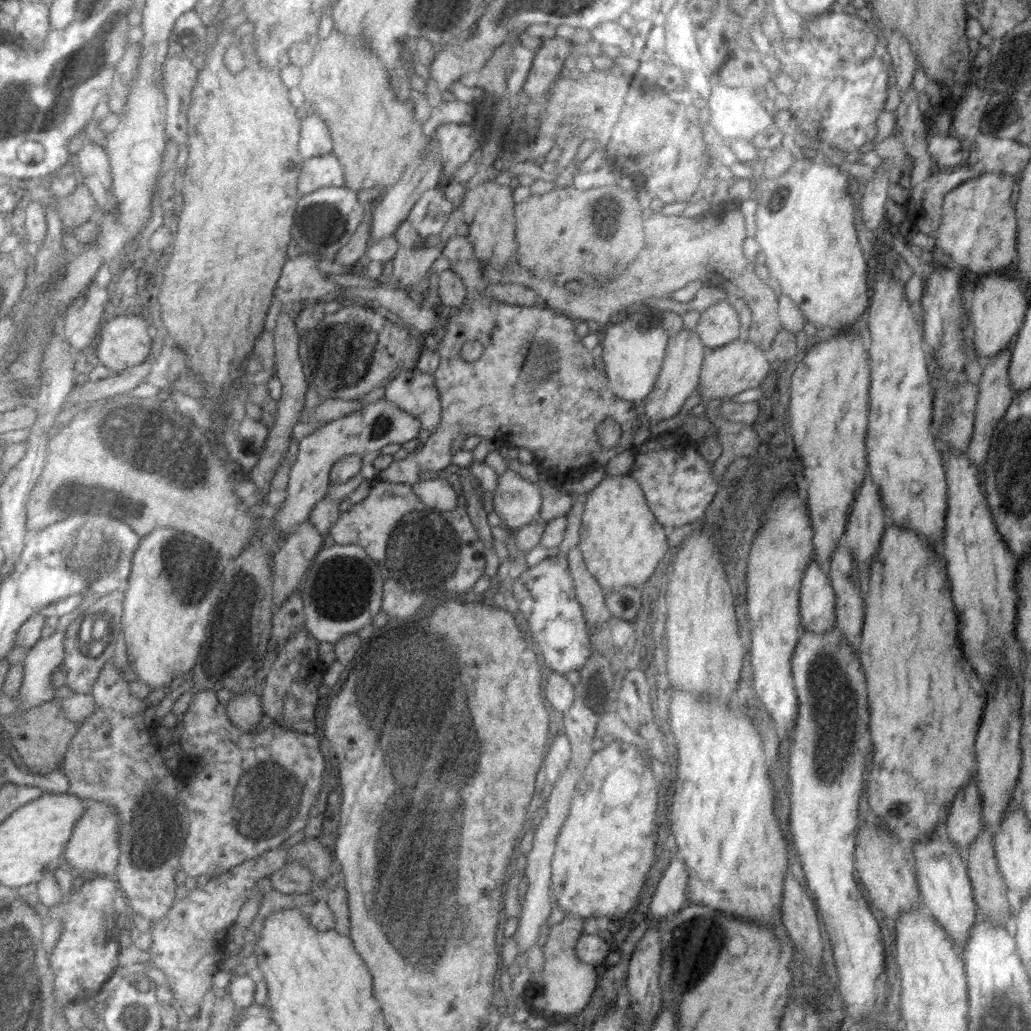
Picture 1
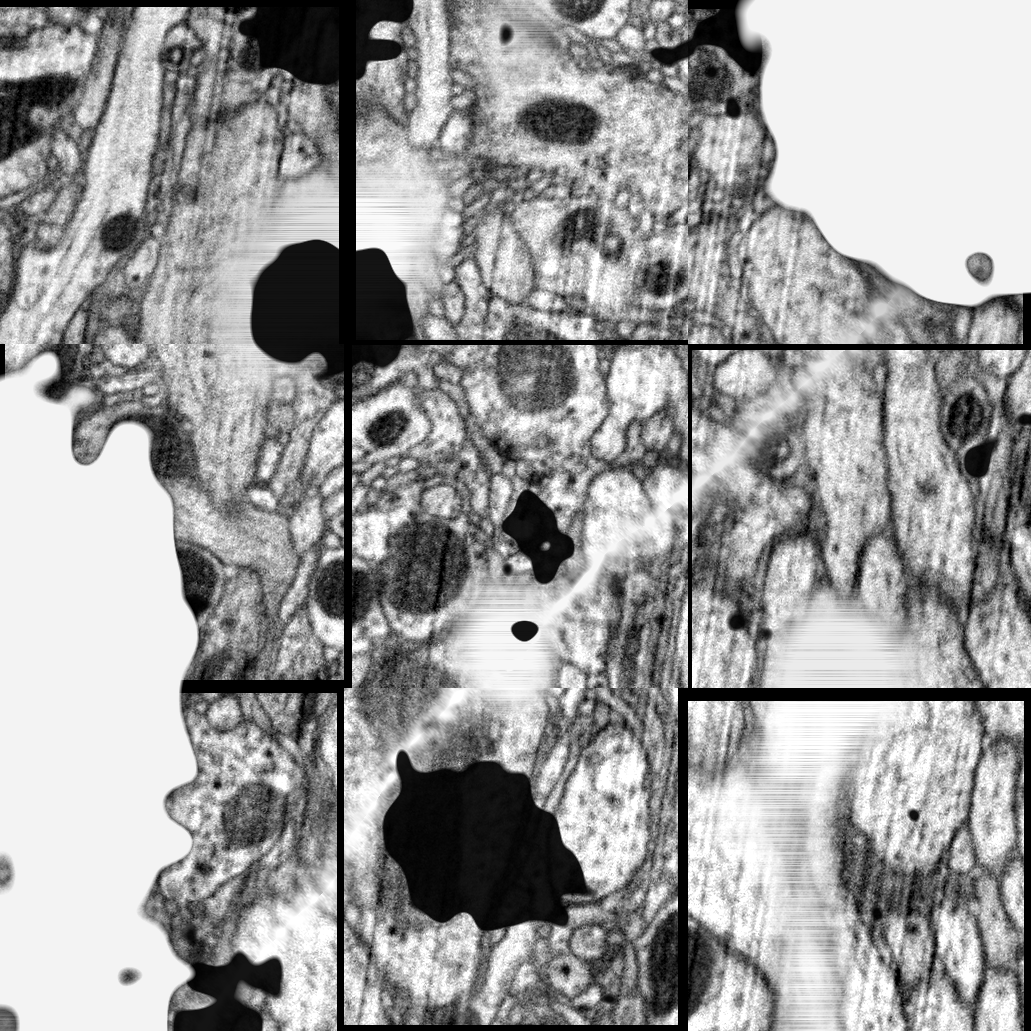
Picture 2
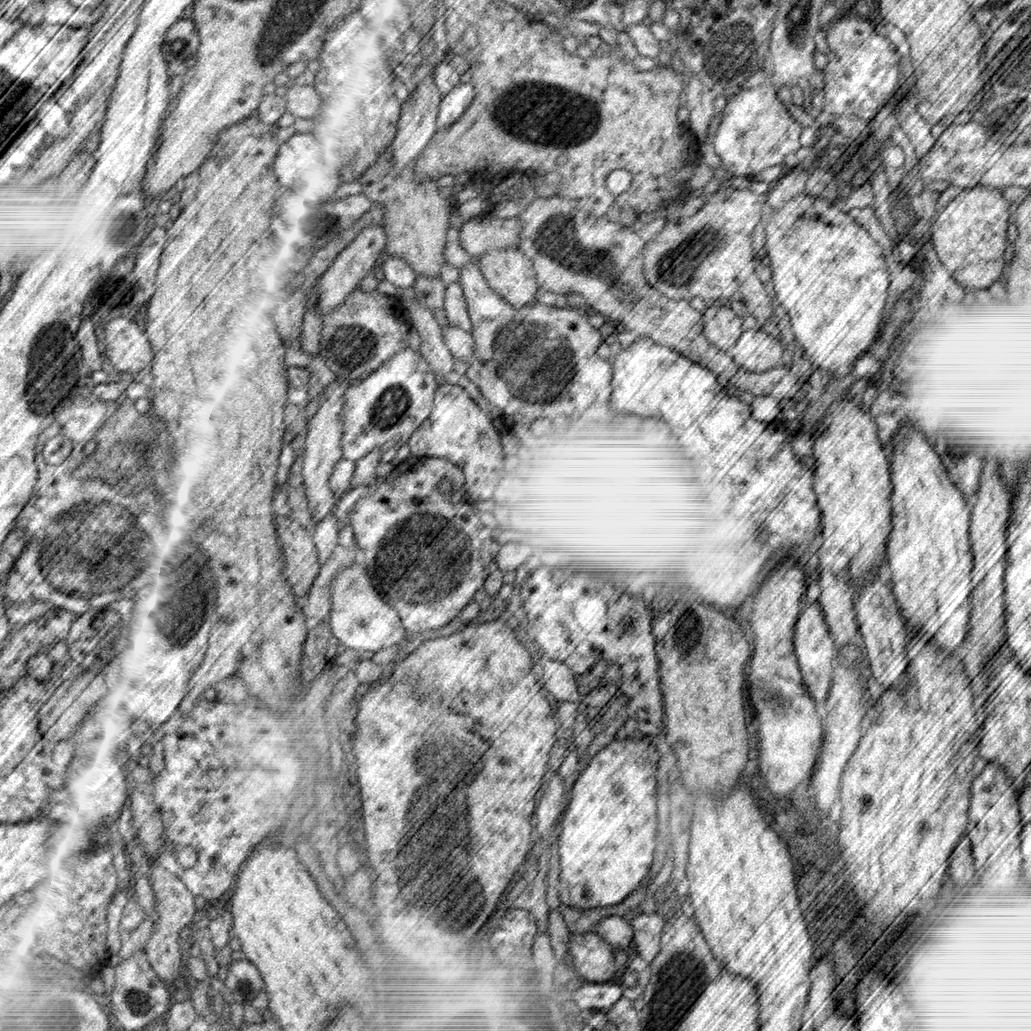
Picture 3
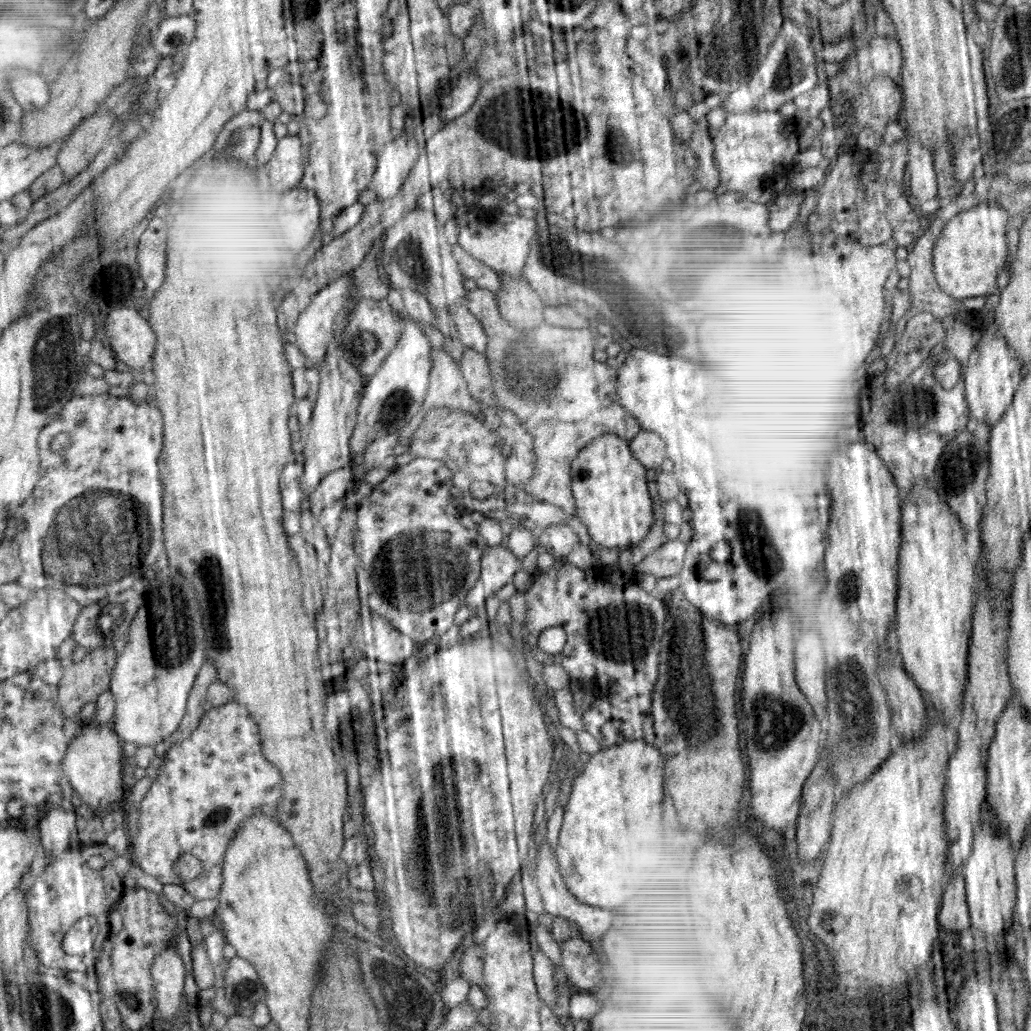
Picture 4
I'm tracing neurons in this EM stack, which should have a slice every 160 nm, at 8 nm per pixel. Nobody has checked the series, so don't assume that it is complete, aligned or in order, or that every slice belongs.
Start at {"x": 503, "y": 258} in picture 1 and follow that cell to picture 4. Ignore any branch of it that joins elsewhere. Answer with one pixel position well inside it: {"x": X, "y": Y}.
{"x": 520, "y": 305}

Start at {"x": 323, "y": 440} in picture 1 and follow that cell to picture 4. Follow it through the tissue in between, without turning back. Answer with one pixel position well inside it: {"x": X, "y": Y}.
{"x": 395, "y": 394}

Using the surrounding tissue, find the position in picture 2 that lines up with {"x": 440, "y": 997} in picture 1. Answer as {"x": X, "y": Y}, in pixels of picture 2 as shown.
{"x": 437, "y": 984}

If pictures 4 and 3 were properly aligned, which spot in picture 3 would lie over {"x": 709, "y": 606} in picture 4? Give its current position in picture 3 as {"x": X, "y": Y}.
{"x": 711, "y": 600}

